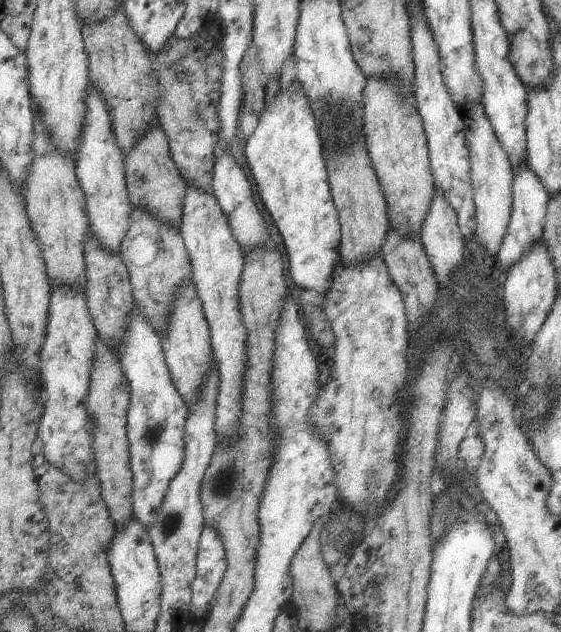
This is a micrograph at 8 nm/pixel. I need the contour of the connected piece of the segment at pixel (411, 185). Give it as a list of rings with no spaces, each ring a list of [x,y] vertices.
[[[371,77],[366,78],[362,106],[364,144],[385,198],[389,228],[400,236],[415,238],[434,196],[434,185],[426,139],[413,97],[405,98],[393,81]]]

